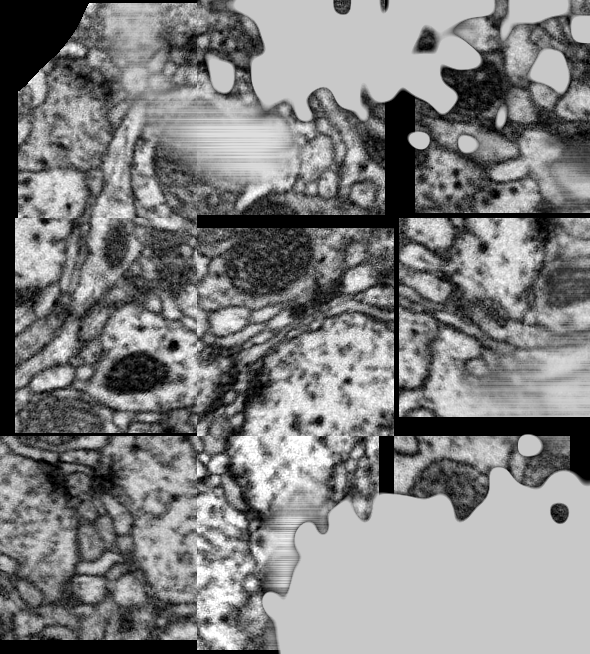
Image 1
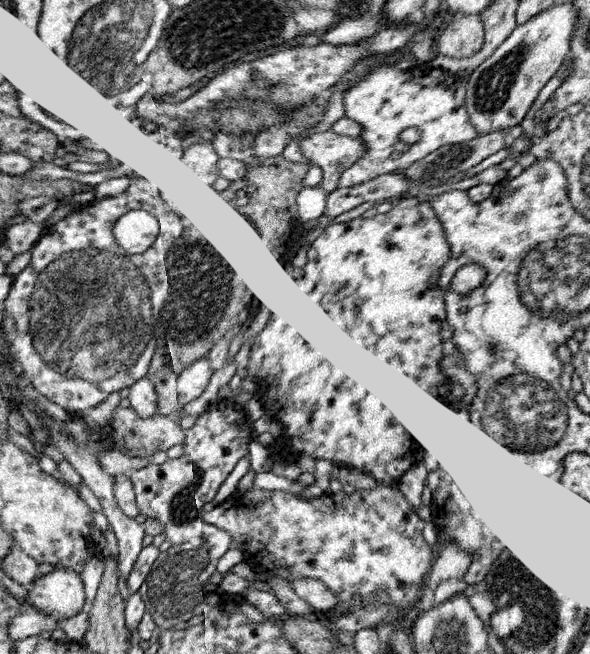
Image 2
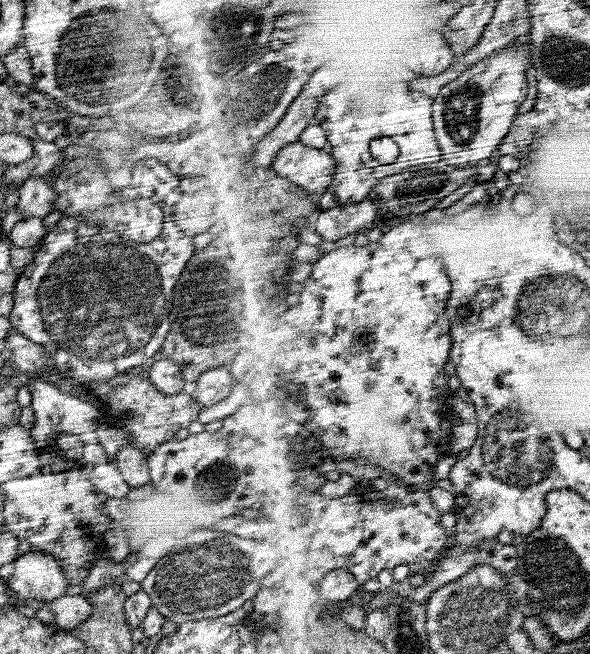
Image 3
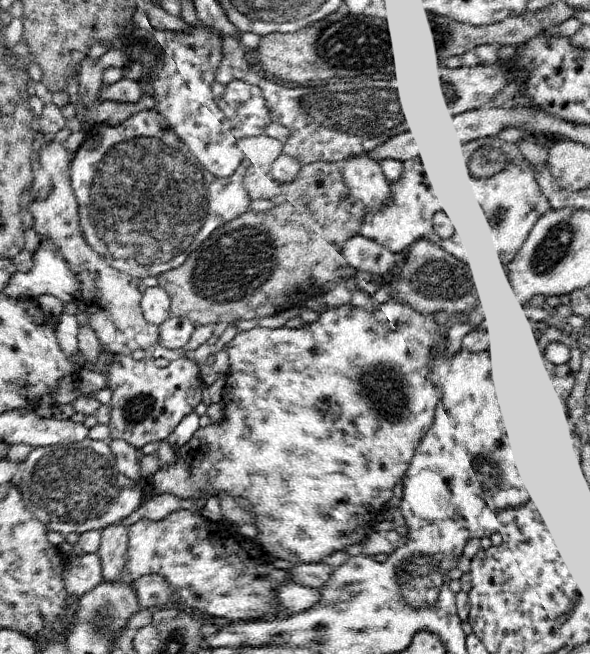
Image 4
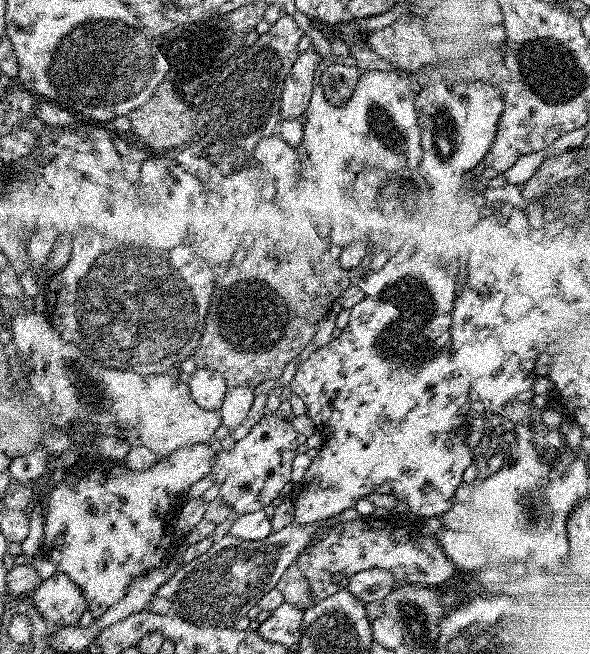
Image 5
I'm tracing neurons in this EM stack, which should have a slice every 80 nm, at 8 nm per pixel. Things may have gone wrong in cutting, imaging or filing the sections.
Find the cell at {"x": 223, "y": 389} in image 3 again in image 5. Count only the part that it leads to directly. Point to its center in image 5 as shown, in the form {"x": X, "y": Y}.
{"x": 236, "y": 408}

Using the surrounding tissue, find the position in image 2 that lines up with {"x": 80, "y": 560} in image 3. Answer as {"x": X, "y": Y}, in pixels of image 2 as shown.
{"x": 87, "y": 576}

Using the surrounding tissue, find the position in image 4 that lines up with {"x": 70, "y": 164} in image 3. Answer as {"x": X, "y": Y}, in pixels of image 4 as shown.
{"x": 186, "y": 42}

